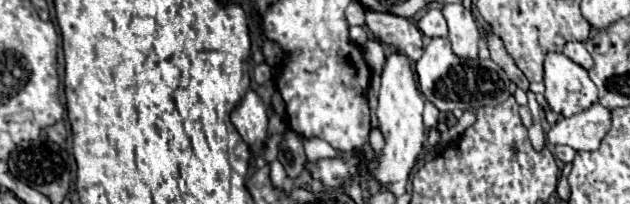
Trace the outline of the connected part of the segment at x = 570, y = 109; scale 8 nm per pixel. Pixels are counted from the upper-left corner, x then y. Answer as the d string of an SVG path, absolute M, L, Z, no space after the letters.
M548 52L544 60L546 100L556 114L572 116L598 100L598 90L588 72L560 52Z

